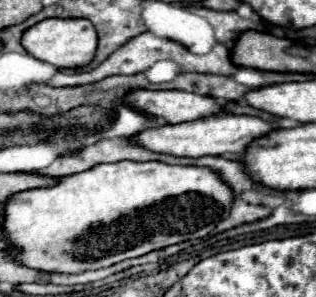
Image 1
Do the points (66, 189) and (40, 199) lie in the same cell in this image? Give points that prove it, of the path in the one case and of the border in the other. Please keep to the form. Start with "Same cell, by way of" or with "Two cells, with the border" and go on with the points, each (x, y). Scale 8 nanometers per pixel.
Same cell, by way of (53, 194)

